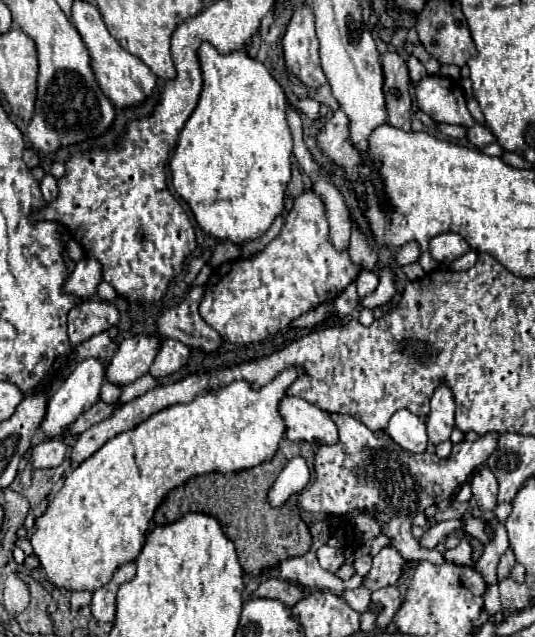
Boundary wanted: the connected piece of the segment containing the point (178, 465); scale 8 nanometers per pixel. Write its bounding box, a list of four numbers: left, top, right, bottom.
[30,368,298,592]

